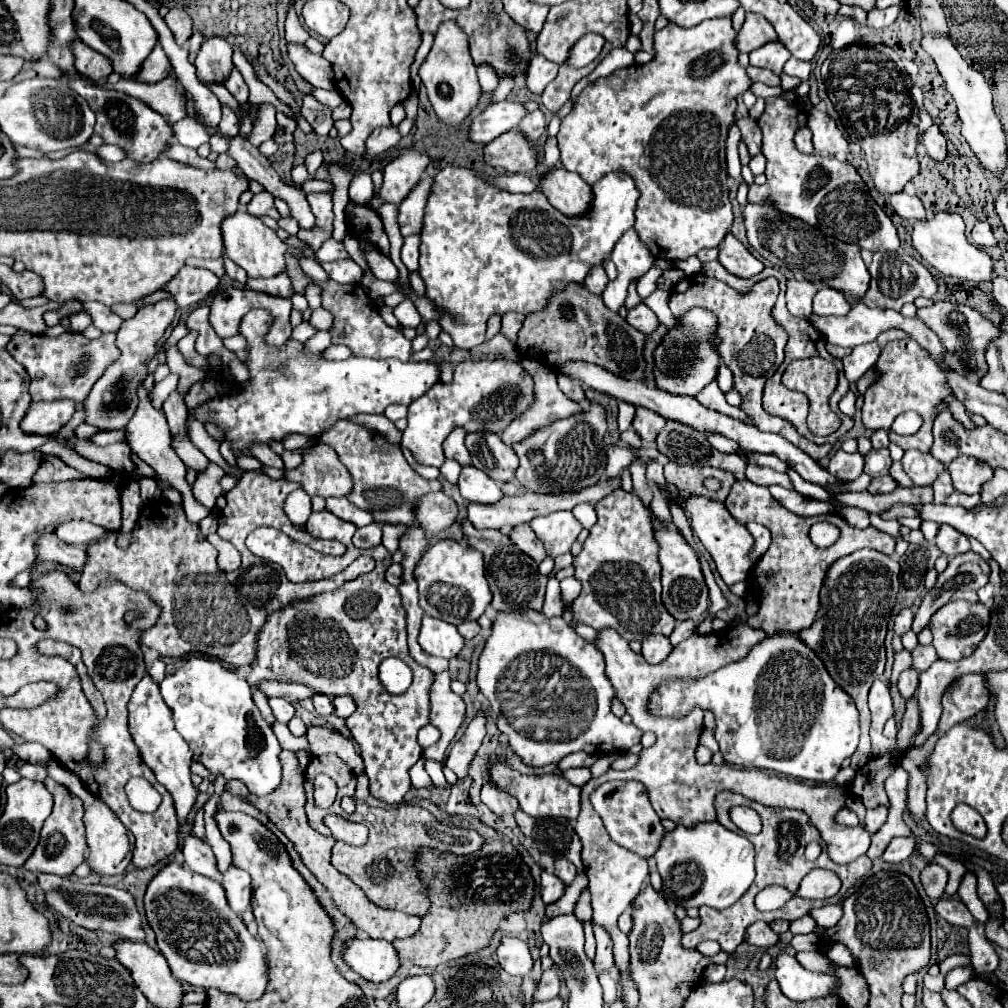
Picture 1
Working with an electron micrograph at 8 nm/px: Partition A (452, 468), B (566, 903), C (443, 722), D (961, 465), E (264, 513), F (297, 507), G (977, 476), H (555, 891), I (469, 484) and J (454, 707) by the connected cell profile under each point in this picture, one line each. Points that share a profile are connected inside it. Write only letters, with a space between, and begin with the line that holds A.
A
B
C J
D G
E
F
H
I

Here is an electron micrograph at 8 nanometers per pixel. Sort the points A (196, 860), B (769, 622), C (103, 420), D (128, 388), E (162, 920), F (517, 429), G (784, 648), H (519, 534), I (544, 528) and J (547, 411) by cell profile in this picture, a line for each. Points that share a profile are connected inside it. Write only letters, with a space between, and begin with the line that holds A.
A
B
C D
E
F J
G
H
I

